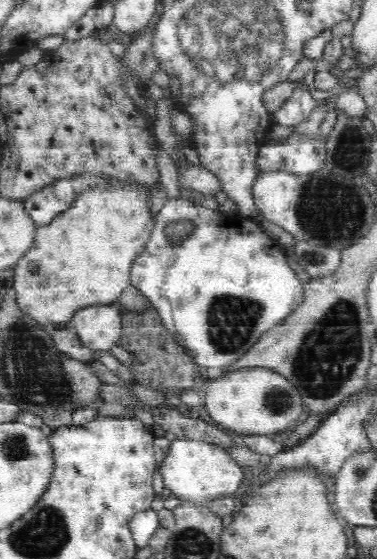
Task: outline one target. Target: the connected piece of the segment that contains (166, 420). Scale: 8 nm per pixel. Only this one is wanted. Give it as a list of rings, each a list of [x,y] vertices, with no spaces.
[[[167,405],[151,407],[153,423],[173,433],[177,439],[192,439],[212,443],[222,448],[236,447],[234,437],[230,437],[220,427],[212,427],[202,418],[185,417],[176,408]]]

